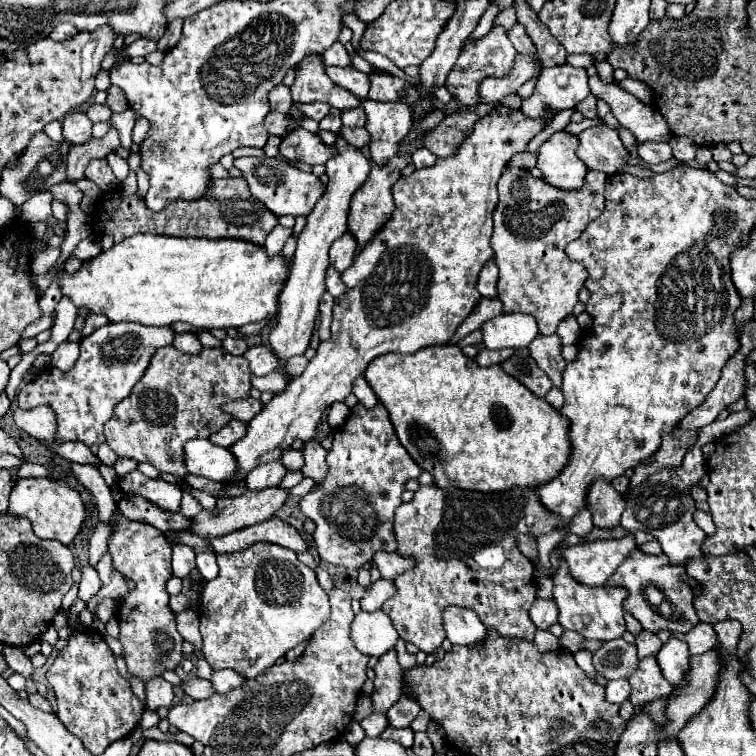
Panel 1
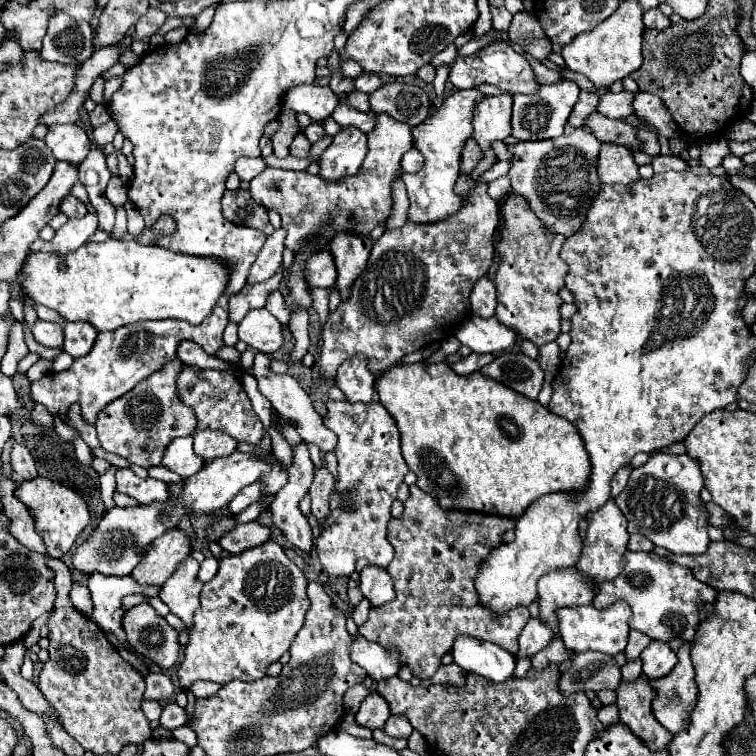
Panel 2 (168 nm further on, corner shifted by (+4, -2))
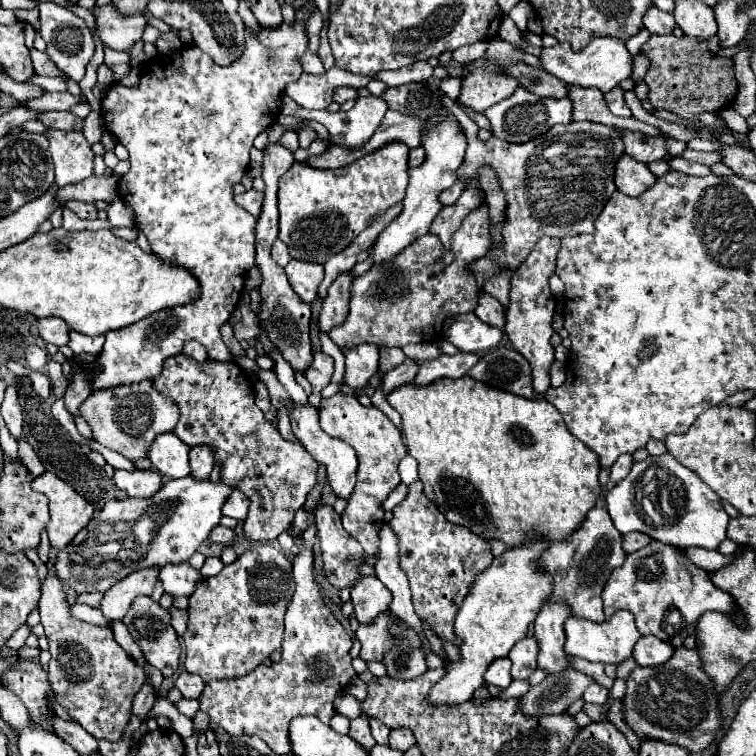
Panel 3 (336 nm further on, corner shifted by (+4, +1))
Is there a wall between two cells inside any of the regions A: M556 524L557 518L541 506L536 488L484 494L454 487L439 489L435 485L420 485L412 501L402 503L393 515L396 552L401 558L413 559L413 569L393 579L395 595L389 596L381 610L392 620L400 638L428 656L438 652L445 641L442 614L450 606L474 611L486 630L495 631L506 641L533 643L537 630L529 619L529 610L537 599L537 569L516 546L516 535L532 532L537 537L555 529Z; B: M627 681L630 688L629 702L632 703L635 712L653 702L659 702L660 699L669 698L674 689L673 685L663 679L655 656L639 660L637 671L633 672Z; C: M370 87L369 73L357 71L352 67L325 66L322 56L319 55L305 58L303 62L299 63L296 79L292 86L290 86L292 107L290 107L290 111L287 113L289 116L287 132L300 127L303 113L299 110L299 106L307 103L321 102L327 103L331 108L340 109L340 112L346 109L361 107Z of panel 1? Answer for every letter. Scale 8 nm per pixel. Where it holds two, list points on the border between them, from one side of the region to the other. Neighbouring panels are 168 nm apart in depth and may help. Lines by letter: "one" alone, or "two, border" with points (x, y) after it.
A: one
B: one
C: two, border (325, 66), (324, 71), (335, 82), (362, 100)

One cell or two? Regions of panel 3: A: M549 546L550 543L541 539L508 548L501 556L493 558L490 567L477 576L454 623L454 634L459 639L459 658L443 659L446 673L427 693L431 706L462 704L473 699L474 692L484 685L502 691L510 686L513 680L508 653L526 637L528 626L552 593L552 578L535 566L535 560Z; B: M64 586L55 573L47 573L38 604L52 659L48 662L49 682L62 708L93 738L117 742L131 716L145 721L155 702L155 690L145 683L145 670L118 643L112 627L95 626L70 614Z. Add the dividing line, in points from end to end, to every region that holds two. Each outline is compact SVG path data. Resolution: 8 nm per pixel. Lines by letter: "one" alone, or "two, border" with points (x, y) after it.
A: two, border (506, 658), (497, 657), (485, 669), (482, 677), (485, 684)
B: two, border (145, 683), (132, 698), (131, 715)

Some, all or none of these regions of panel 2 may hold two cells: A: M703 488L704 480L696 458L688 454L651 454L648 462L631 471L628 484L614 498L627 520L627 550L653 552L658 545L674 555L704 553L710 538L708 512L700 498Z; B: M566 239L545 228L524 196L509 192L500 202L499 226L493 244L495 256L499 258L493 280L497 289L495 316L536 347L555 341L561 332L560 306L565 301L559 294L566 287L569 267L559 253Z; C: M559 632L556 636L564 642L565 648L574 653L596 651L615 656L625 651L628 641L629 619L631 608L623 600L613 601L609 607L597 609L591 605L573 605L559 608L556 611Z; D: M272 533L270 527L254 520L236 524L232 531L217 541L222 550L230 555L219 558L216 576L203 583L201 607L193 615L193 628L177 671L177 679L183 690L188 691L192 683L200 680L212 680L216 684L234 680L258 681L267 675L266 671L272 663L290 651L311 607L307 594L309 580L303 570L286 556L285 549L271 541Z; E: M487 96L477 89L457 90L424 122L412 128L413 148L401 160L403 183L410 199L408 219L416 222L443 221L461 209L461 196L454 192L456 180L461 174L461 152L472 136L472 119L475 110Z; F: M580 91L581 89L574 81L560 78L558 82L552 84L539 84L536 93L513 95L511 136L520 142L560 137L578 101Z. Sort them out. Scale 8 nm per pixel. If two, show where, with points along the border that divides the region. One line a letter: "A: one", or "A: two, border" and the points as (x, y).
A: two, border (629, 534), (643, 534), (654, 545)
B: one
C: one
D: two, border (270, 541), (268, 540), (263, 544), (230, 555)
E: two, border (413, 147), (423, 155), (424, 164), (415, 172), (402, 172)
F: one

